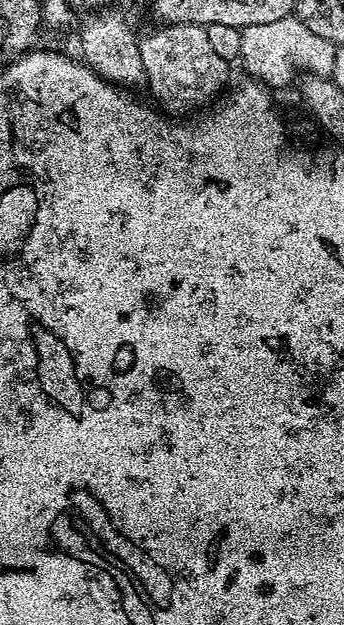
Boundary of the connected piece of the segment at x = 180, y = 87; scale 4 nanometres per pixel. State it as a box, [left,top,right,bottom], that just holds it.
[139,22,227,112]

